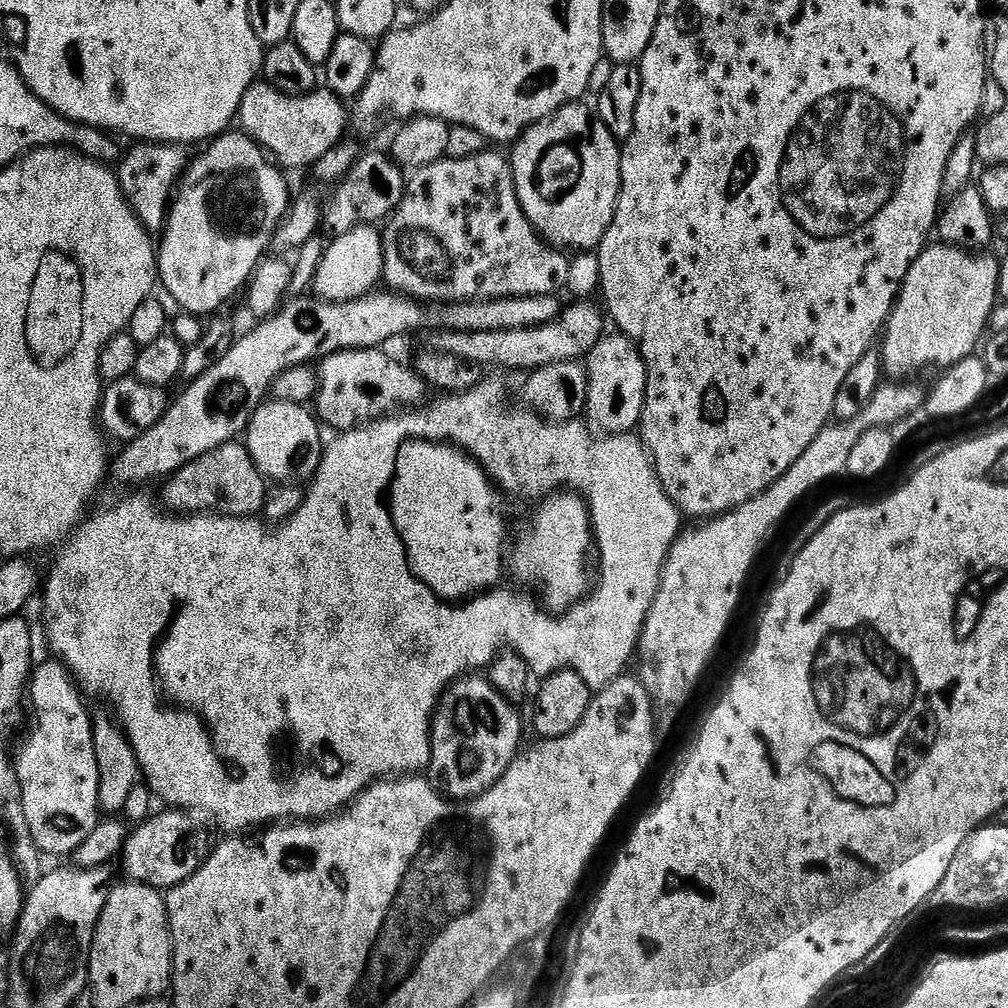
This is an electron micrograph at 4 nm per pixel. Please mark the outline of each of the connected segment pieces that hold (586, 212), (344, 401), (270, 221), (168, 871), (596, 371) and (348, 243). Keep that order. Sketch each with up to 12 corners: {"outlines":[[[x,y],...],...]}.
{"outlines":[[[580,102],[526,129],[518,202],[551,247],[599,249],[621,145]],[[380,348],[319,361],[314,408],[337,433],[425,399]],[[243,131],[189,163],[158,280],[211,317],[241,293],[290,207]],[[184,810],[133,827],[129,881],[178,886],[208,859],[208,836]],[[605,334],[586,357],[586,423],[622,436],[639,425],[646,362]],[[339,233],[324,251],[314,292],[358,300],[381,283],[384,237]]]}

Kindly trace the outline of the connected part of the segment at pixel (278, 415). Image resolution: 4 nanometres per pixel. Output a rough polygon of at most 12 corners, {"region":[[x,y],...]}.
{"region":[[269,399],[246,443],[269,481],[308,482],[326,444],[302,404]]}

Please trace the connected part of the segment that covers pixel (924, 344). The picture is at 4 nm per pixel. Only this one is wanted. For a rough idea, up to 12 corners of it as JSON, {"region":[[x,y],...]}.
{"region":[[936,242],[882,333],[912,378],[977,351],[1000,295],[994,255]]}

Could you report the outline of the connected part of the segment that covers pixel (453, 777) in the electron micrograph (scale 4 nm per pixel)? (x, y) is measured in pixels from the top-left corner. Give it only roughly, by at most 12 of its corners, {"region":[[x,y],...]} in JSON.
{"region":[[480,674],[432,717],[430,776],[450,800],[494,786],[520,716]]}

